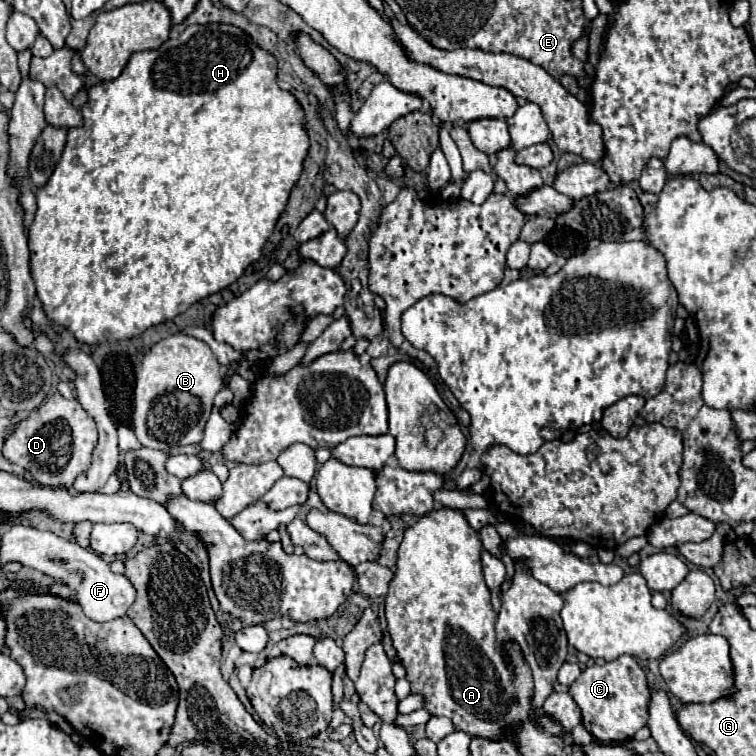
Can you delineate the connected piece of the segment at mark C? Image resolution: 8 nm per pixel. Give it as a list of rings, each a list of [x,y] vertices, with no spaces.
[[[620,655],[604,665],[586,667],[570,685],[568,693],[582,711],[582,725],[598,741],[628,741],[646,725],[646,699],[650,697],[650,689],[644,671],[630,655]]]

